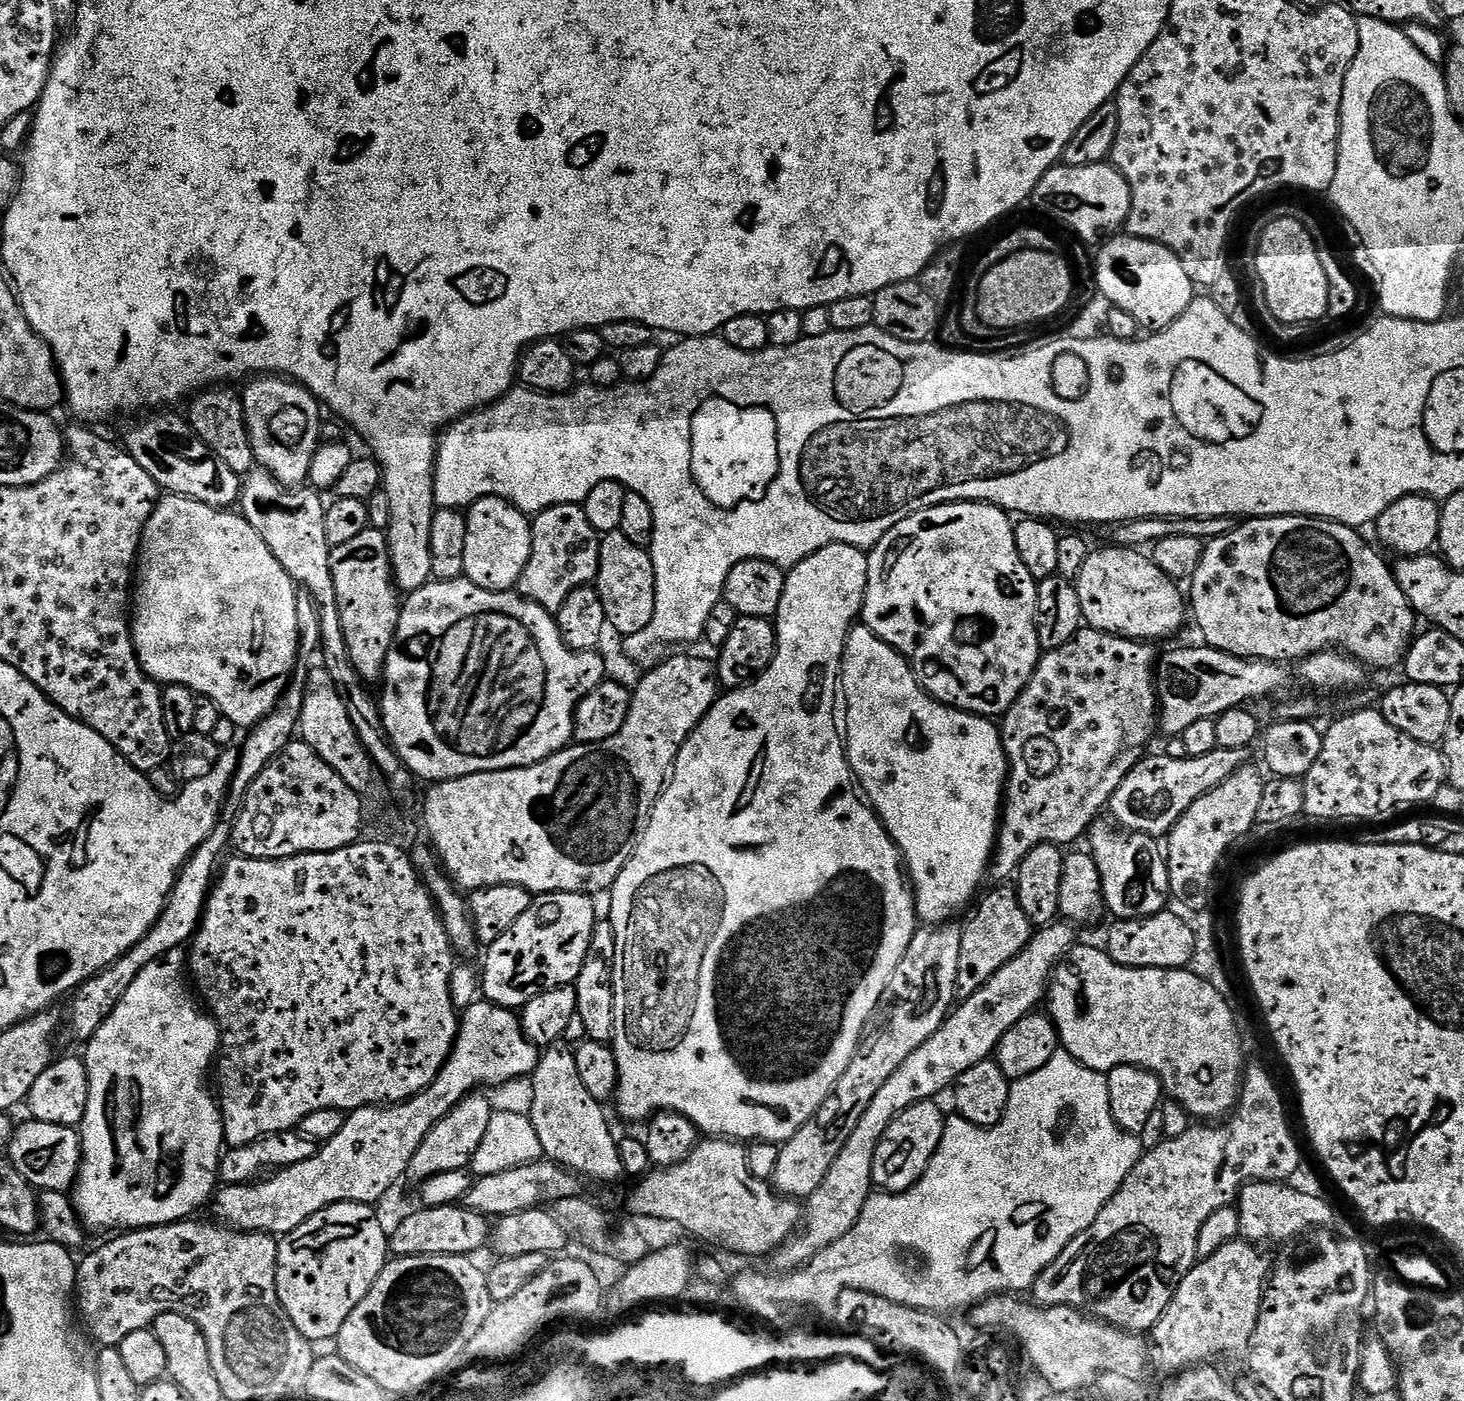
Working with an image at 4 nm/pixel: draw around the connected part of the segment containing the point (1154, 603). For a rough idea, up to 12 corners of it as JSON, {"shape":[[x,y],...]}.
{"shape":[[1097,547],[1074,581],[1085,625],[1164,640],[1181,585],[1135,548]]}

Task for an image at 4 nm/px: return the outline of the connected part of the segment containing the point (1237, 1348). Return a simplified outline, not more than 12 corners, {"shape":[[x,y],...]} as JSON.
{"shape":[[1237,1238],[1197,1262],[1150,1333],[1176,1374],[1243,1357],[1270,1275]]}

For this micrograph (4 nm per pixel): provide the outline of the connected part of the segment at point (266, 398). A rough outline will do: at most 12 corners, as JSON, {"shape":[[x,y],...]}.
{"shape":[[264,374],[242,392],[256,463],[307,481],[322,443],[310,389]]}

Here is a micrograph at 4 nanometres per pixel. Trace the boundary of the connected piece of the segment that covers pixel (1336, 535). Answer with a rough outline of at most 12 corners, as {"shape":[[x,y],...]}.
{"shape":[[1266,516],[1207,541],[1207,647],[1399,669],[1418,617],[1361,533]]}

